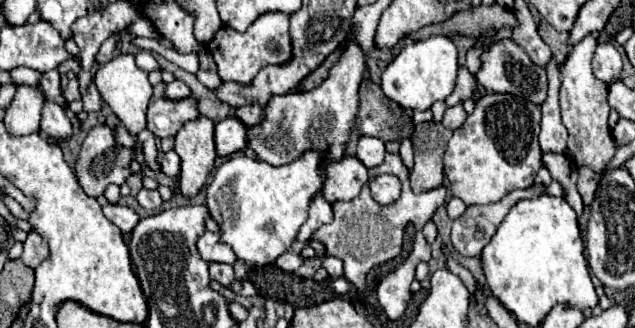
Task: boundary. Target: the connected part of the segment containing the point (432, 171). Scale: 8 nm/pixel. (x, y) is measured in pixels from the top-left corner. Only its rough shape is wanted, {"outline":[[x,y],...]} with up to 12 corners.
{"outline":[[414,128],[412,192],[442,184],[442,156],[452,130]]}

